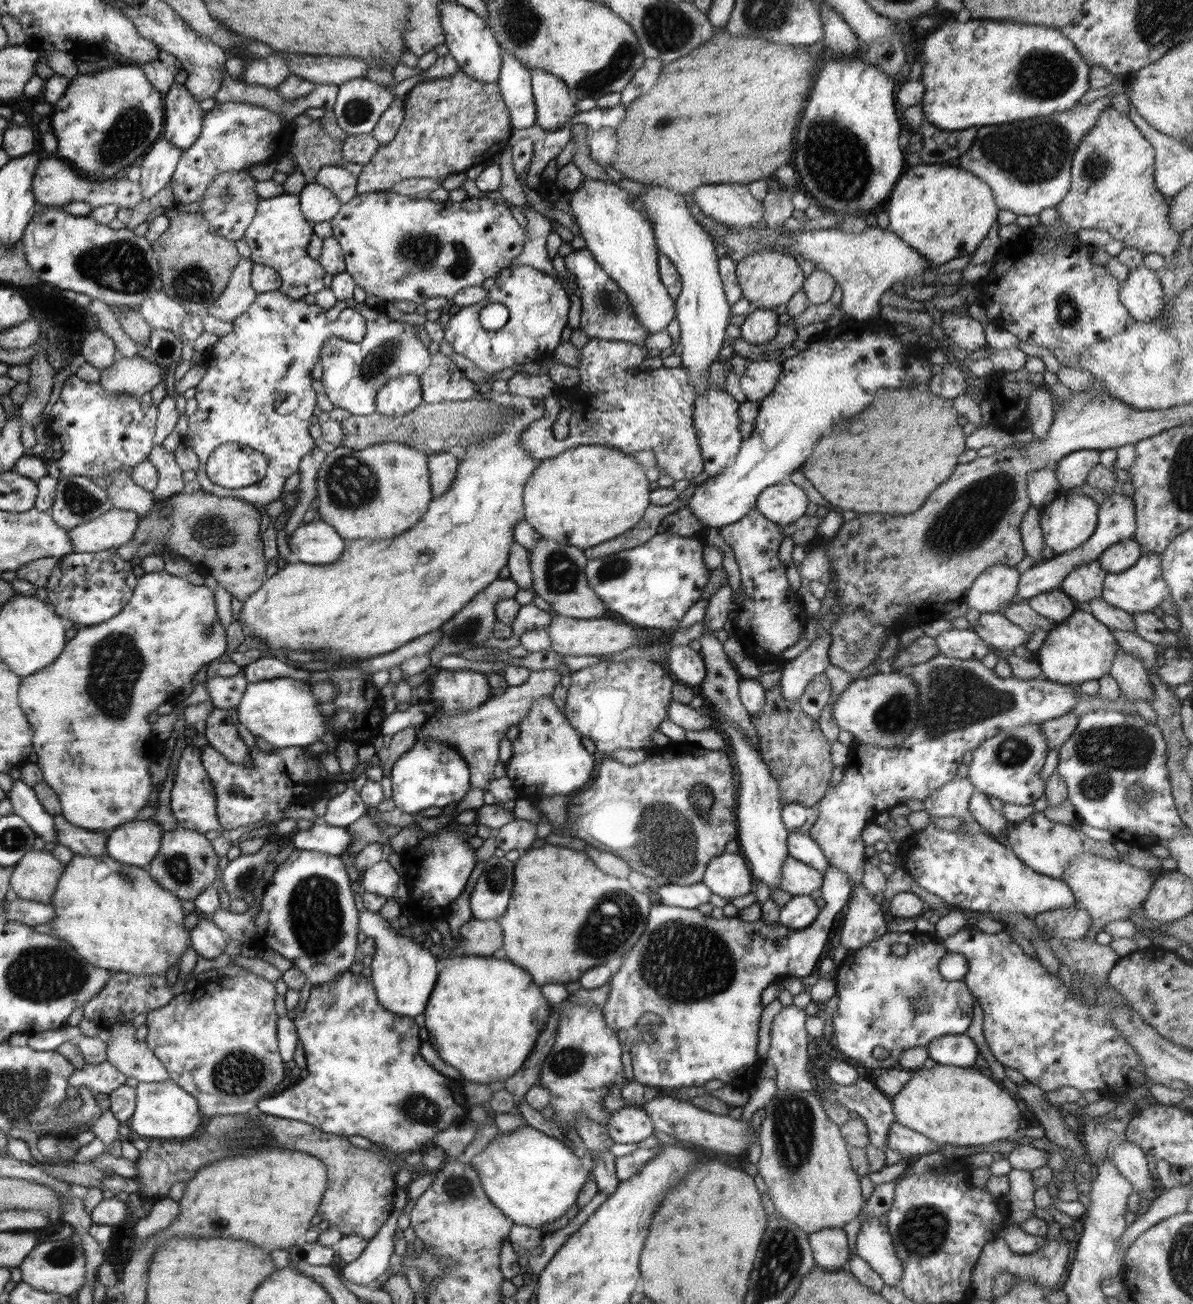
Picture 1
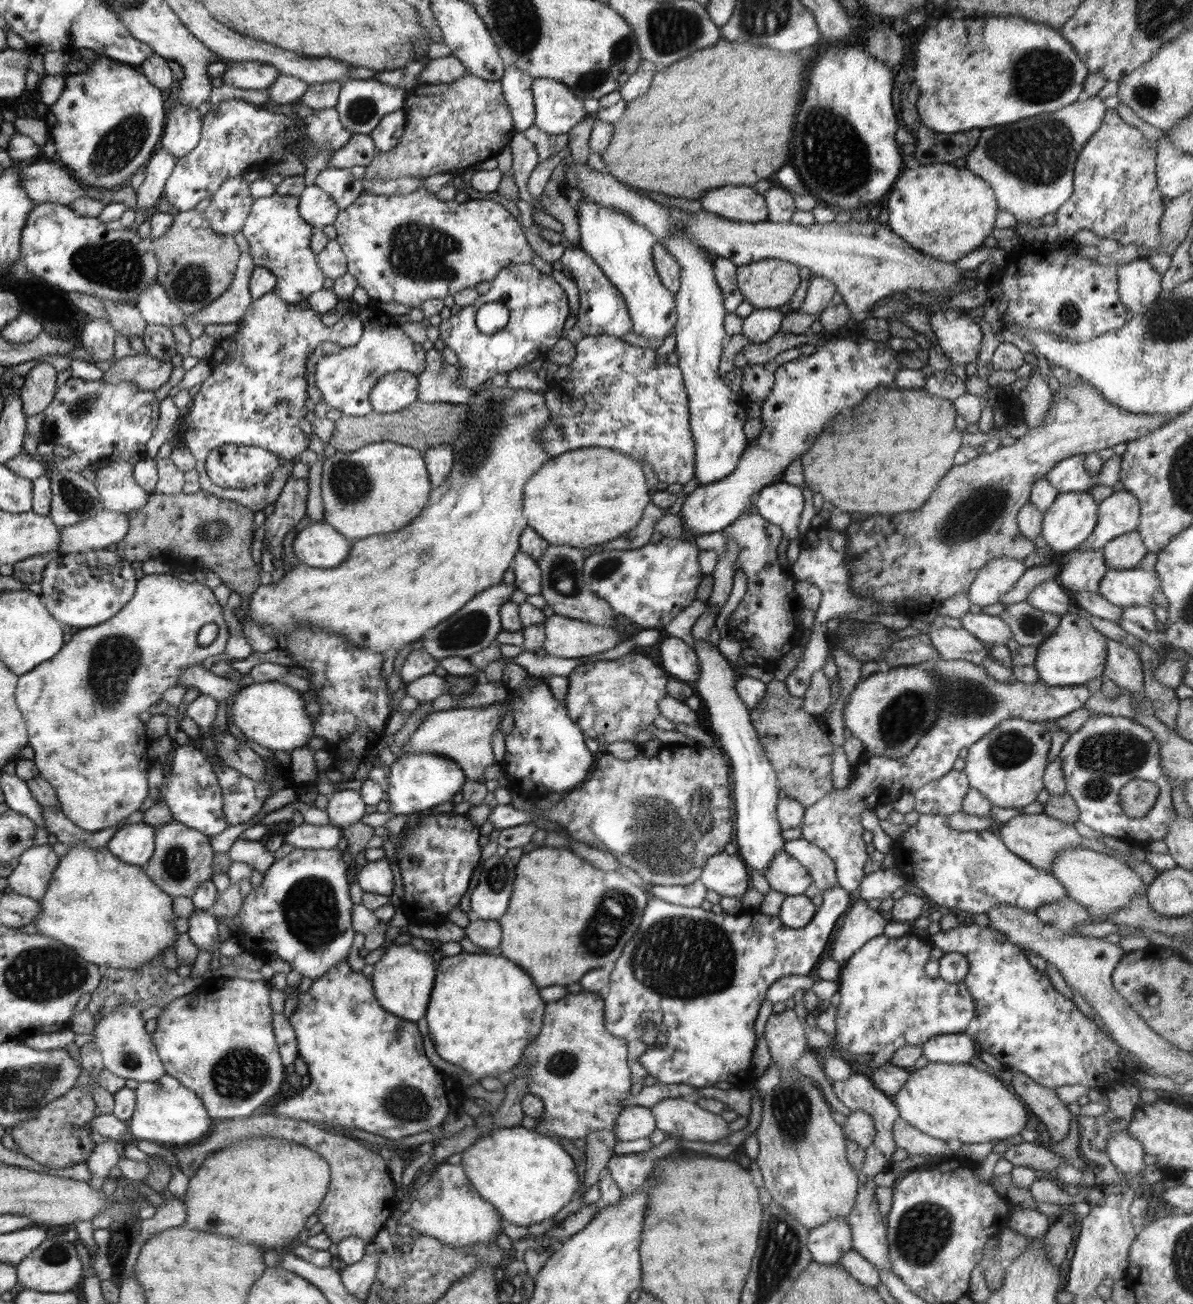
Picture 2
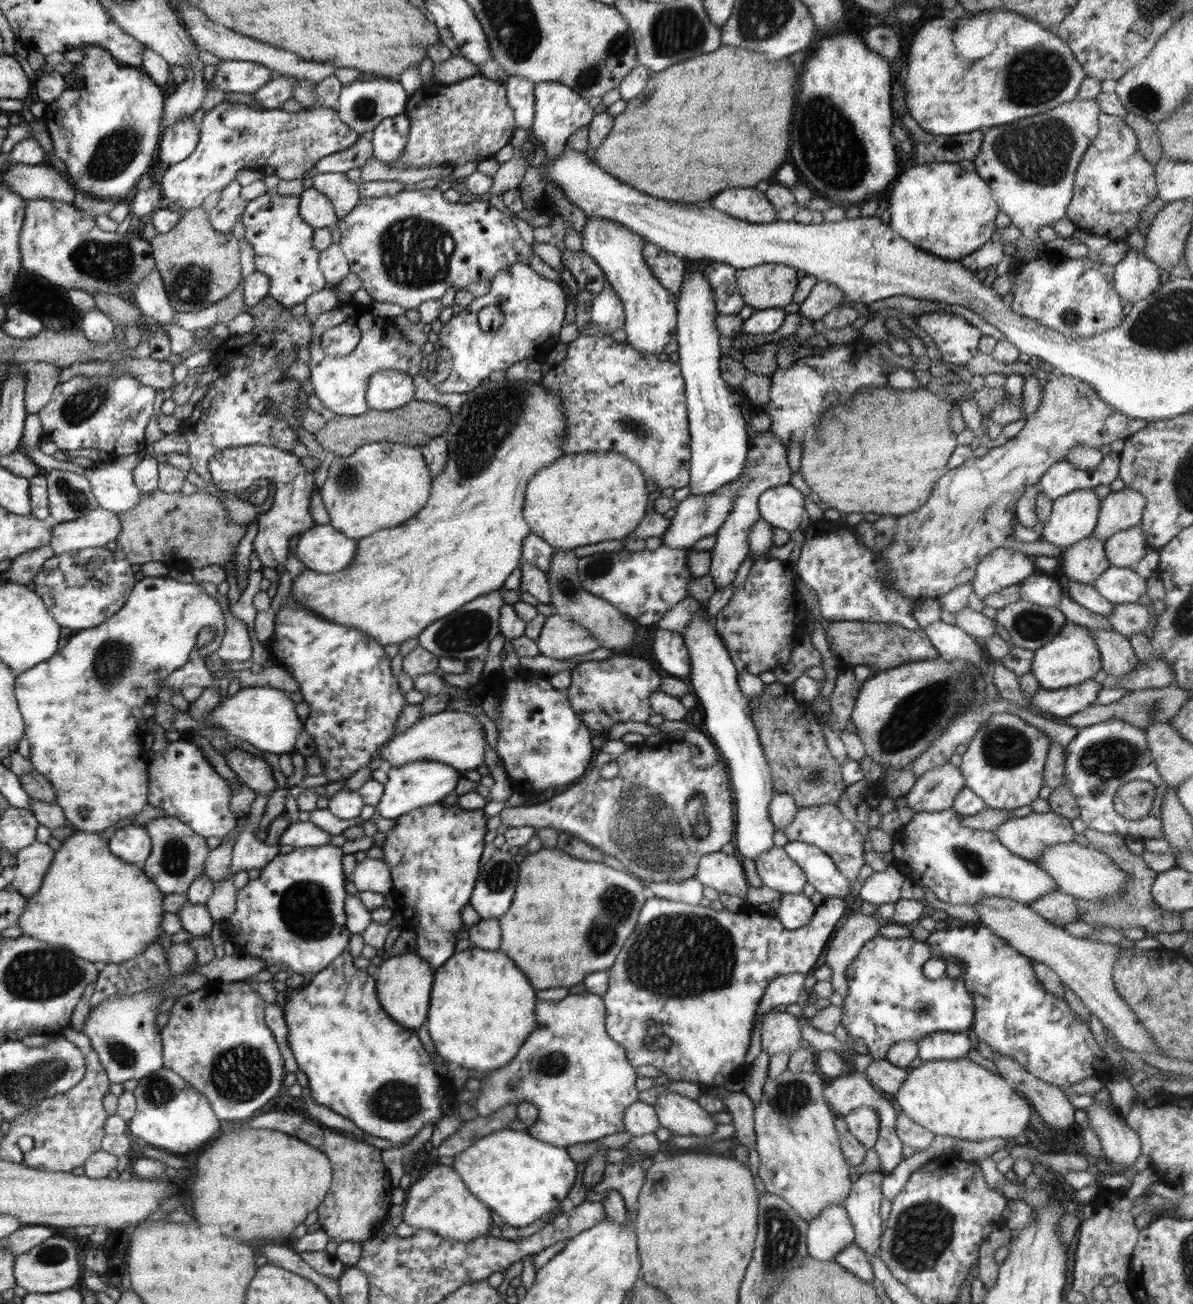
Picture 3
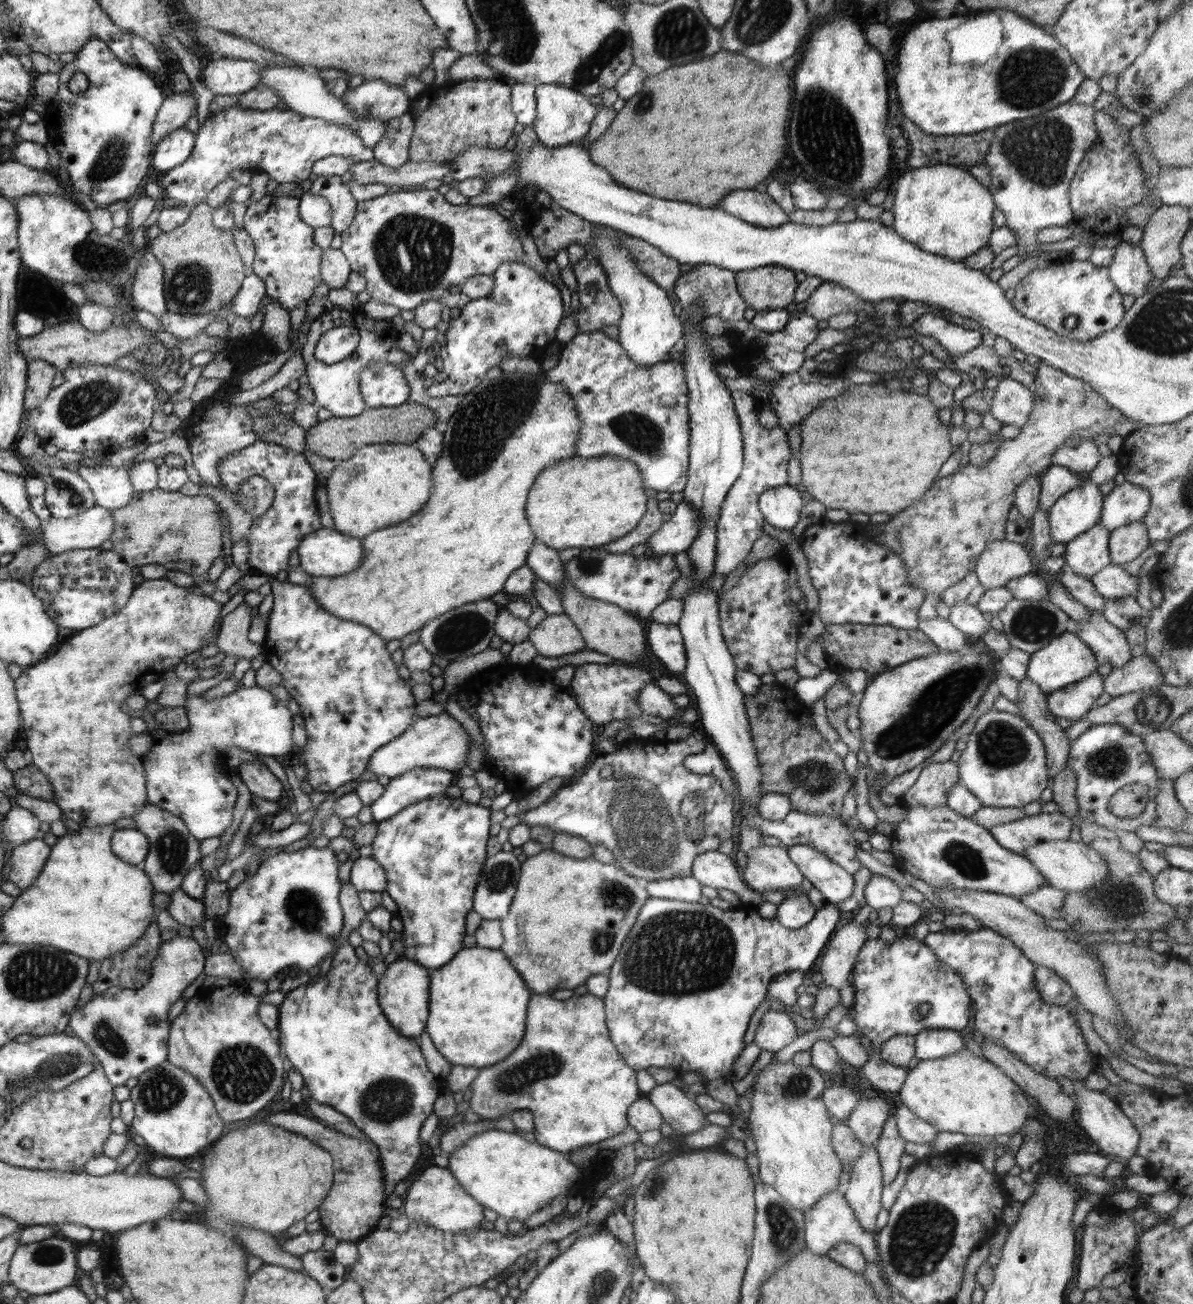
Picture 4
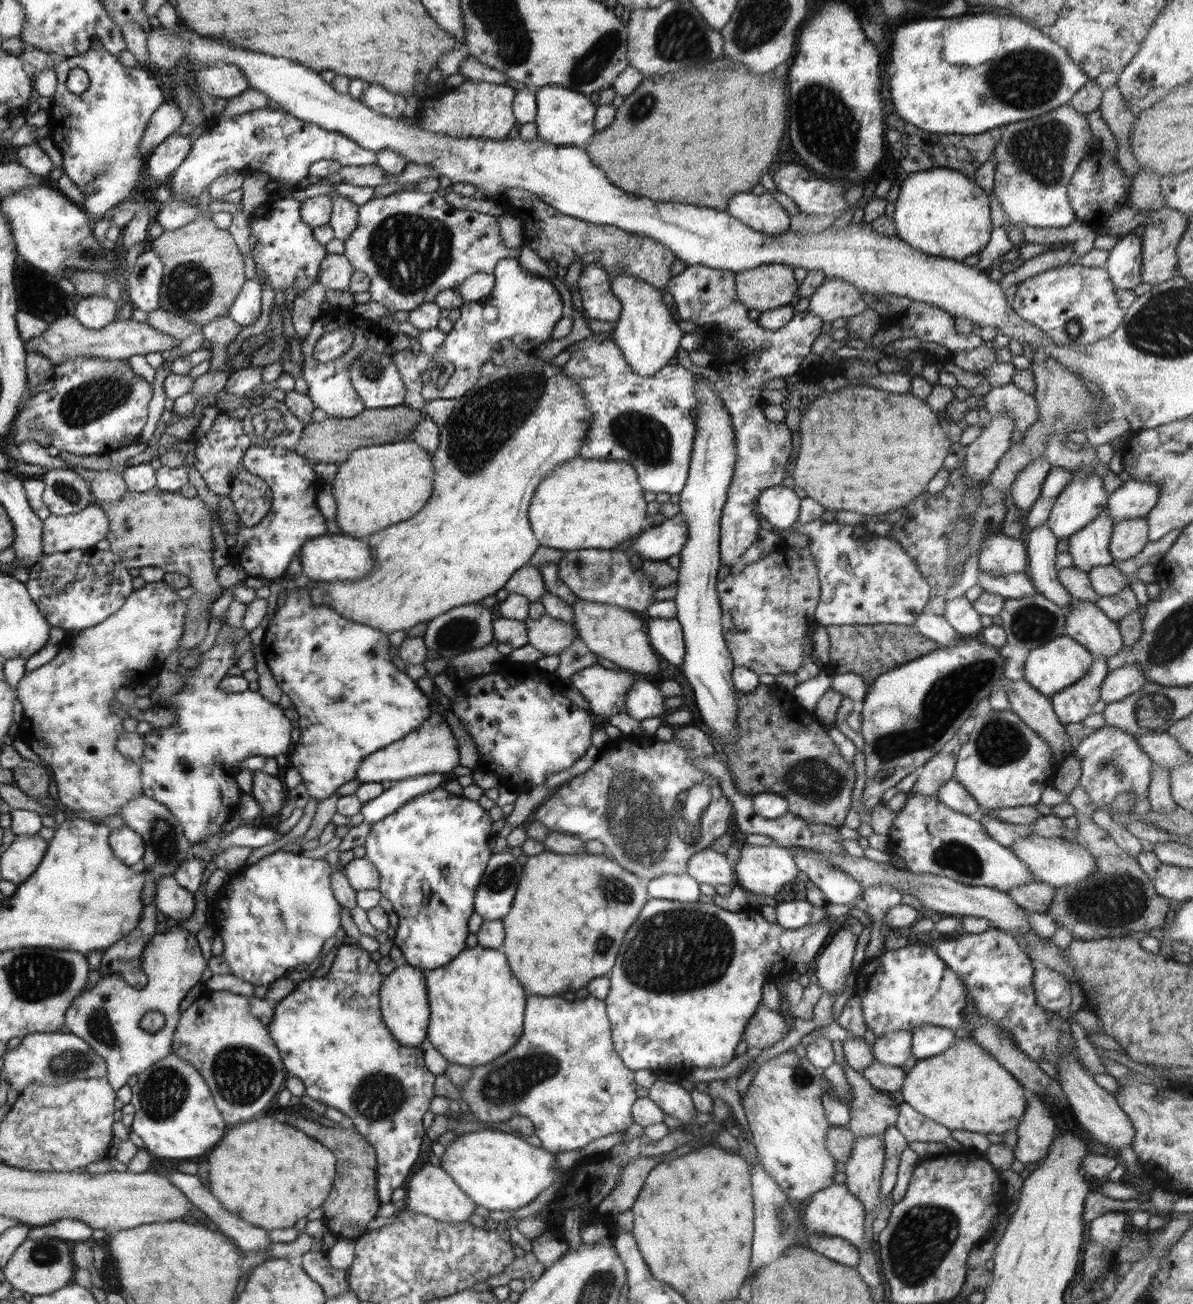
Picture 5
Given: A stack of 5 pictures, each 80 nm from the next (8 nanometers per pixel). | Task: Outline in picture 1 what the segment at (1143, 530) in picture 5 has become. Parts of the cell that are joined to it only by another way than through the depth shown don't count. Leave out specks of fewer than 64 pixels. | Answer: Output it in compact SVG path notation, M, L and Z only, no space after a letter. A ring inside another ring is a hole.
M1133 536L1121 540L1107 548L1098 558L1102 570L1114 574L1128 570L1139 558L1142 552L1140 543Z

